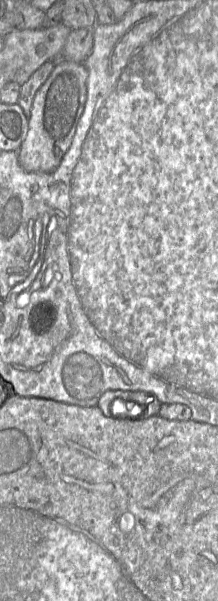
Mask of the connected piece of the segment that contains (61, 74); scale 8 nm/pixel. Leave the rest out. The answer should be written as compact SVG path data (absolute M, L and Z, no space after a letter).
M58 59L54 70L36 92L28 131L17 151L20 166L27 172L54 171L72 144L87 99L88 71L83 63Z

